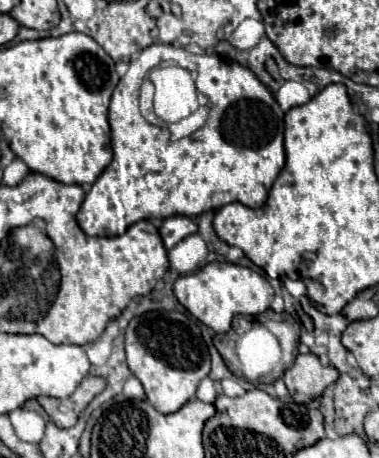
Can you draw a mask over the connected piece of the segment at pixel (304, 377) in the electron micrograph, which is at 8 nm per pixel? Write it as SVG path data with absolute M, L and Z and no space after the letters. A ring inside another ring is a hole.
M308 353L298 355L294 365L286 369L282 379L292 399L298 403L306 403L320 397L322 391L338 379L338 371L332 365L324 367L314 353Z

